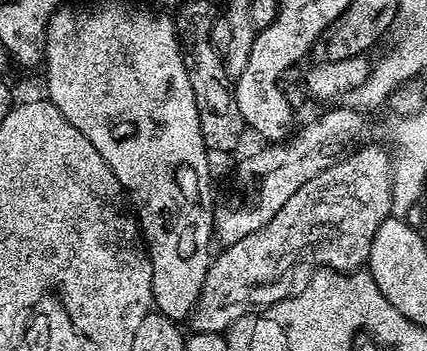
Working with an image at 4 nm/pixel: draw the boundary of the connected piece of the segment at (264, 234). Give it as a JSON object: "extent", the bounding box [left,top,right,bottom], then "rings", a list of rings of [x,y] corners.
{"extent":[191,144,393,333],"rings":[[[373,144],[360,148],[350,151],[330,168],[323,170],[323,174],[315,174],[311,182],[303,182],[303,186],[299,186],[299,190],[295,190],[295,194],[287,198],[287,203],[279,209],[279,214],[275,214],[275,218],[267,222],[267,226],[255,230],[255,234],[247,234],[247,238],[239,238],[239,242],[228,245],[218,256],[216,253],[203,282],[197,305],[191,313],[193,332],[224,333],[232,328],[244,317],[241,315],[245,308],[241,303],[244,300],[263,299],[265,292],[261,287],[283,279],[296,260],[314,260],[322,269],[348,273],[364,269],[368,265],[375,230],[379,230],[382,222],[390,219],[393,207],[391,156]]]}

